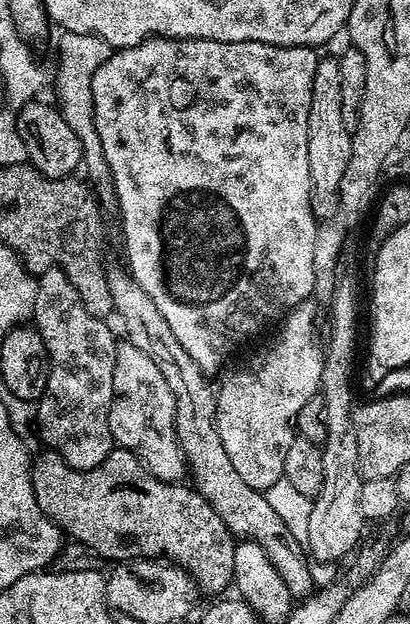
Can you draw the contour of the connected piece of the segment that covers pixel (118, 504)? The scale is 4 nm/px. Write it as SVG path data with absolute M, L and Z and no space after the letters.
M114 447L113 451L107 454L107 458L99 466L95 466L91 470L75 470L71 466L67 466L67 462L63 462L63 458L59 458L59 454L48 450L41 450L41 453L32 457L29 473L31 474L31 482L35 490L35 502L39 502L39 510L43 510L46 518L53 521L66 537L69 536L73 540L78 540L85 548L90 548L97 556L102 556L108 562L124 562L127 560L135 560L138 558L168 558L172 563L178 564L180 568L193 578L198 589L202 593L217 592L213 594L221 594L226 587L227 589L233 583L233 571L235 570L235 537L232 532L227 530L227 526L223 522L223 518L219 518L219 514L215 514L215 510L211 506L211 502L207 502L197 493L196 488L185 482L170 482L168 480L160 480L150 474L143 467L137 456L127 448Z

